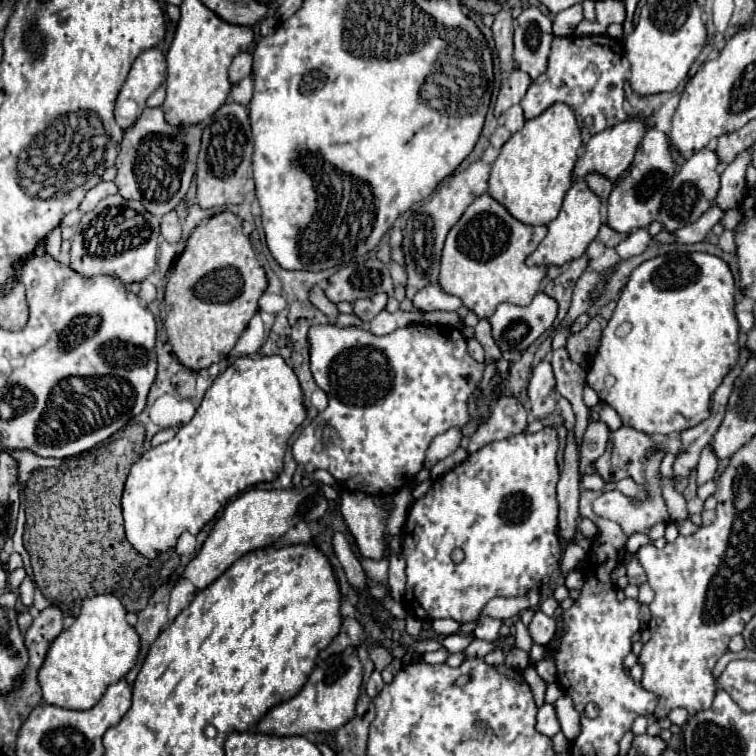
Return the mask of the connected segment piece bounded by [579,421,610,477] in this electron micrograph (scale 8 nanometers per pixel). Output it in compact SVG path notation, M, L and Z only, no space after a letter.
M592 421L586 429L584 435L584 443L582 443L582 451L580 451L580 475L585 474L588 463L594 463L606 449L608 445L608 437L610 437L610 429L604 421Z

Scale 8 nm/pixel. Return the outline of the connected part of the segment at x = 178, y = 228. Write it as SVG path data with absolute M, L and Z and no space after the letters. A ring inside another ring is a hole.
M170 211L162 217L162 225L160 225L160 231L164 235L164 239L168 243L176 243L180 239L180 233L182 233L182 225L180 225L180 219L176 215L176 211Z

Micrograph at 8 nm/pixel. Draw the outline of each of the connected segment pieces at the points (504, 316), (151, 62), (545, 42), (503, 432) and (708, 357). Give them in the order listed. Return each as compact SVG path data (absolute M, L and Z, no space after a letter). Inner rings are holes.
M540 291L540 293L536 293L536 297L532 299L532 303L528 307L518 307L518 305L510 305L510 303L498 305L496 313L488 321L492 325L492 337L502 351L522 351L522 349L530 347L544 331L548 331L552 327L556 315L558 315L556 299L552 299L544 291Z
M148 49L142 51L138 55L138 59L134 61L128 79L122 87L122 91L118 93L116 99L116 123L122 129L128 129L130 125L136 123L136 119L140 117L142 109L146 107L146 99L148 95L166 79L166 59L162 55L160 49ZM126 101L134 101L136 103L136 115L120 115L120 107ZM130 117L130 119L124 119Z
M528 7L514 19L514 61L520 71L530 75L530 79L540 77L548 67L552 39L552 19L542 15L538 7Z
M500 397L492 407L490 419L484 425L480 425L478 431L472 435L468 451L474 453L490 441L506 439L526 431L526 417L526 409L514 397Z
M668 253L668 255L660 255L660 257L654 257L654 259L648 259L644 261L638 269L632 271L630 275L630 281L626 283L622 295L620 295L620 301L618 301L618 307L612 315L612 319L608 321L608 327L604 327L604 333L602 333L602 341L600 341L600 347L590 363L590 369L588 369L588 385L598 393L600 401L610 405L612 409L616 409L616 413L622 417L624 425L636 429L636 431L642 431L642 433L648 433L648 435L654 435L654 433L662 433L662 435L668 435L668 433L674 433L674 431L684 431L684 429L690 429L692 425L698 423L698 417L708 413L710 409L711 397L714 394L716 387L720 385L720 377L726 369L732 369L736 365L740 355L740 345L738 345L739 339L739 327L737 319L734 319L734 277L732 277L732 271L728 269L728 265L716 257L716 255L710 255L710 253ZM622 323L632 323L632 331L626 335L626 337L618 337L614 331L622 325Z

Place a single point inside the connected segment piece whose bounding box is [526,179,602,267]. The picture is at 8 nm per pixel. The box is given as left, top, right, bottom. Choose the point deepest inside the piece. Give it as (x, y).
(577, 224)

